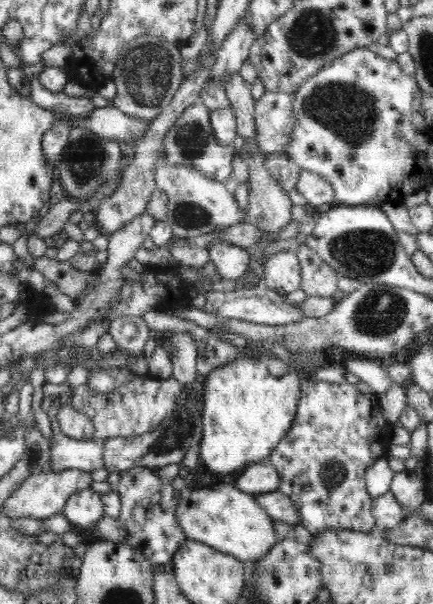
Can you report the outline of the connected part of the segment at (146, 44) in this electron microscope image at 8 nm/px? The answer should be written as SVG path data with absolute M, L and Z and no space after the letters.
M141 34L123 44L118 53L119 59L111 75L117 91L111 104L131 117L149 121L155 119L171 103L183 83L180 45L153 35Z

